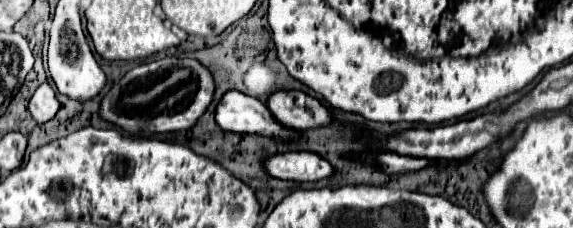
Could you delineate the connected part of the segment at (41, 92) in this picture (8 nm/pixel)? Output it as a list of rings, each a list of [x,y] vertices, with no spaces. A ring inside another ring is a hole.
[[[42,83],[34,91],[34,95],[30,99],[30,113],[32,113],[32,117],[38,123],[46,123],[46,121],[50,121],[56,115],[58,109],[60,109],[60,103],[58,103],[52,87],[48,83]]]

